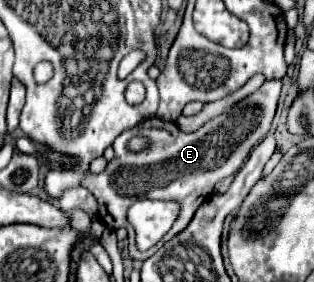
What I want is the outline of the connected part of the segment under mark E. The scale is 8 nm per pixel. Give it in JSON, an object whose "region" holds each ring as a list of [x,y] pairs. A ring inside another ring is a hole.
{"region":[[[267,80],[259,90],[243,98],[241,102],[233,104],[227,112],[207,120],[195,132],[183,132],[175,122],[167,122],[161,118],[149,118],[141,122],[137,128],[125,130],[121,136],[115,138],[113,150],[115,158],[107,164],[105,172],[101,174],[87,174],[83,186],[95,196],[99,202],[99,216],[103,218],[103,210],[109,214],[109,226],[125,226],[129,232],[129,256],[133,260],[147,260],[165,242],[176,236],[193,218],[199,204],[203,204],[213,186],[235,174],[241,164],[249,158],[251,148],[255,148],[271,128],[271,120],[275,116],[277,100],[281,92],[281,80]],[[135,136],[143,136],[149,140],[149,146],[141,152],[127,150],[127,142]],[[159,164],[159,172],[143,172],[145,166]],[[137,200],[169,200],[180,204],[180,213],[171,229],[149,252],[139,252],[135,246],[135,232],[131,224],[125,220],[127,208]]]}

